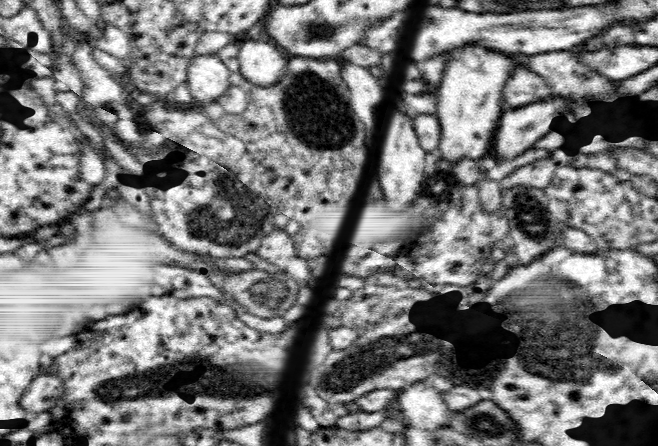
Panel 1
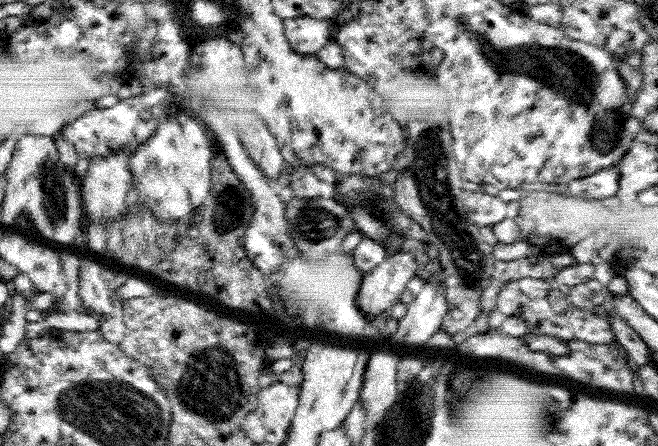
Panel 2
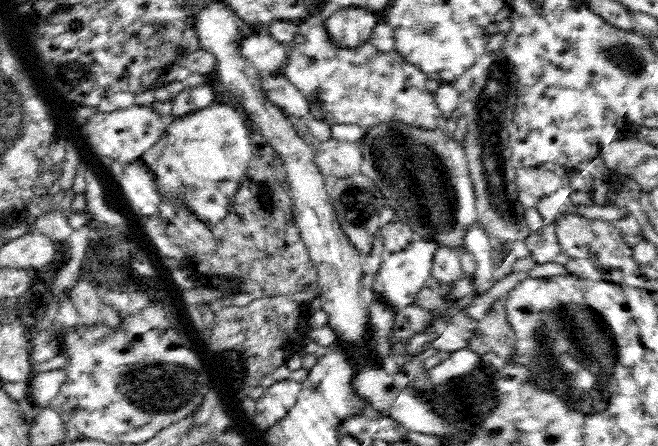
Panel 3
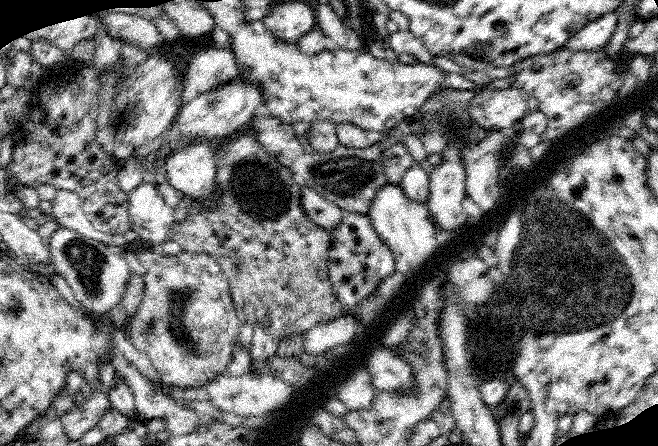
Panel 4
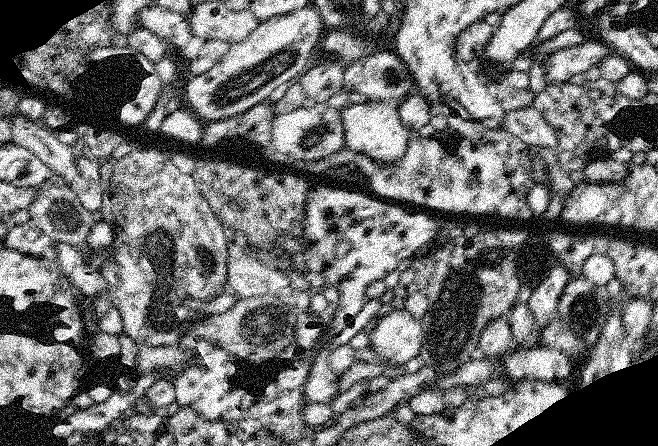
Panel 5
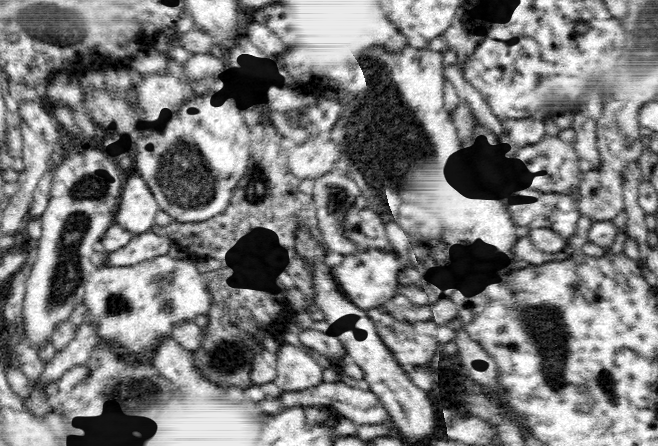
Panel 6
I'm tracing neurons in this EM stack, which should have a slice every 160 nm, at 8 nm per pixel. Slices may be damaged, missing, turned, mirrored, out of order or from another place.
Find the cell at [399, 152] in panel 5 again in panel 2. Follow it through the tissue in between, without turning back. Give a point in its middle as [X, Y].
[334, 375]

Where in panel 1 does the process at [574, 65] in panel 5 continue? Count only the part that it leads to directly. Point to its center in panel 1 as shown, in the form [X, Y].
[637, 162]

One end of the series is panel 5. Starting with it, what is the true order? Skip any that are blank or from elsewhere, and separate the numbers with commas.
5, 1, 4, 2, 3, 6

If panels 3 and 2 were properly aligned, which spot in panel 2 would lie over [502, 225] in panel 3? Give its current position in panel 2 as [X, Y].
[458, 251]

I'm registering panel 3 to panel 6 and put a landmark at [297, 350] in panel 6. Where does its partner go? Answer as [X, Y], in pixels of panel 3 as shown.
[287, 377]

